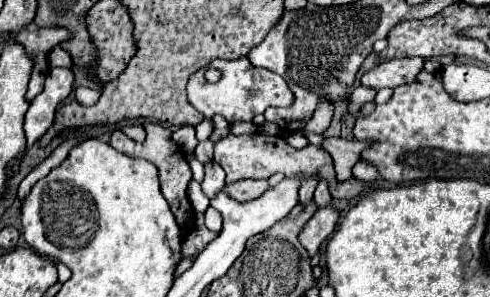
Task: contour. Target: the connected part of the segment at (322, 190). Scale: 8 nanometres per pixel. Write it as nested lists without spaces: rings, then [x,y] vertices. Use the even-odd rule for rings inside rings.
[[[320,181],[318,183],[318,187],[316,187],[316,191],[314,191],[314,201],[316,201],[316,205],[318,207],[326,207],[328,203],[330,203],[330,191],[328,191],[328,185],[324,183],[324,181]]]

